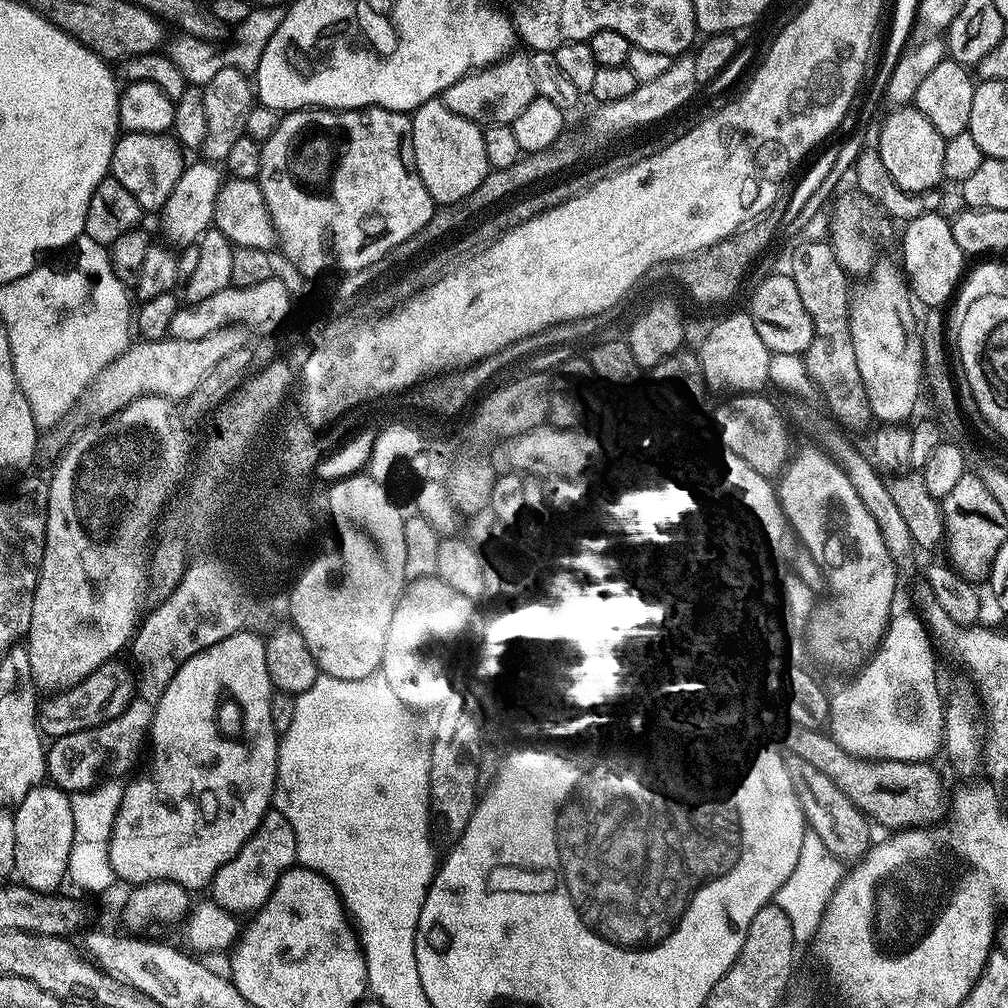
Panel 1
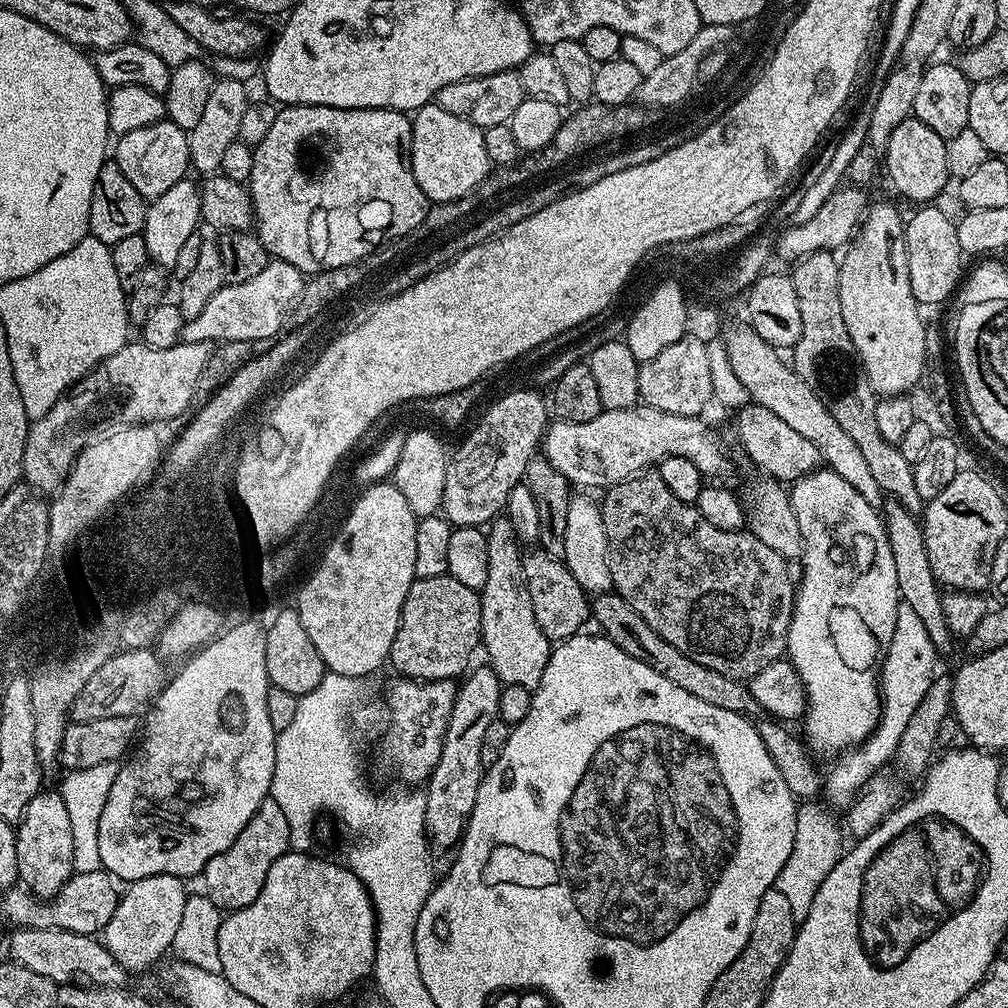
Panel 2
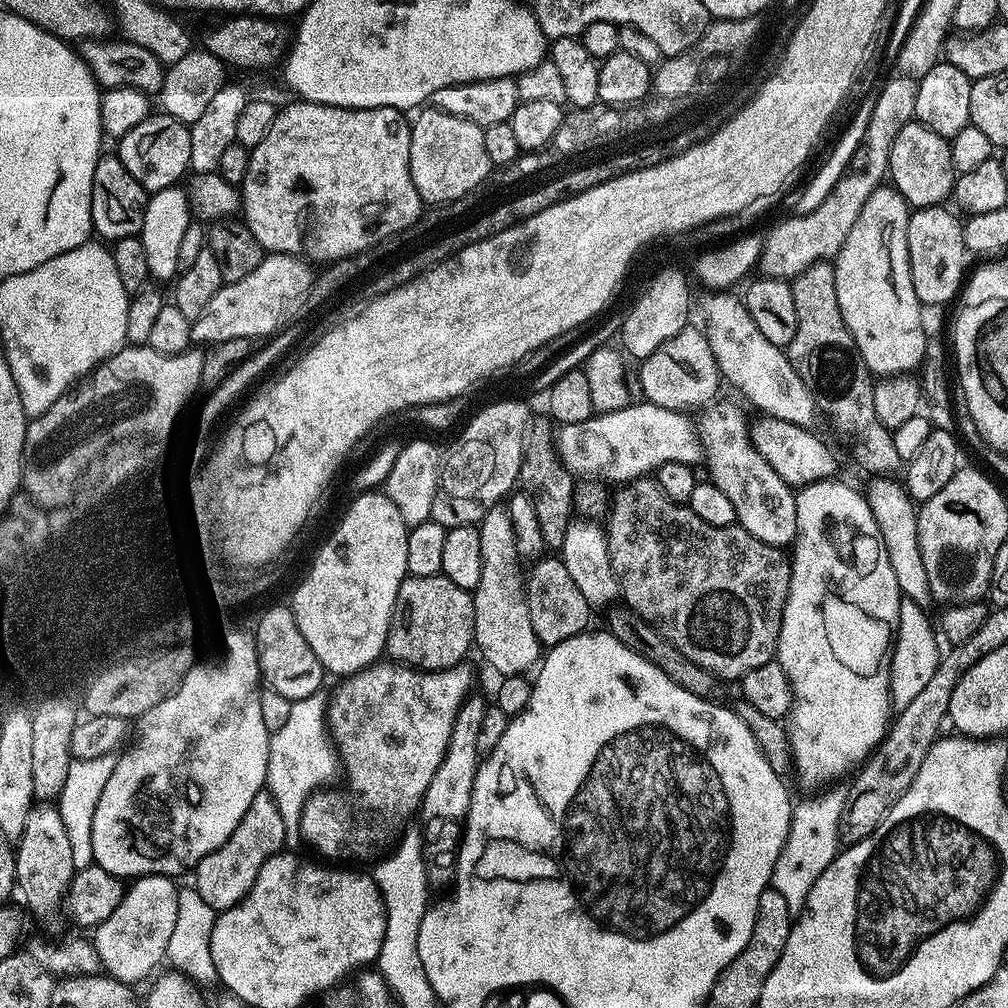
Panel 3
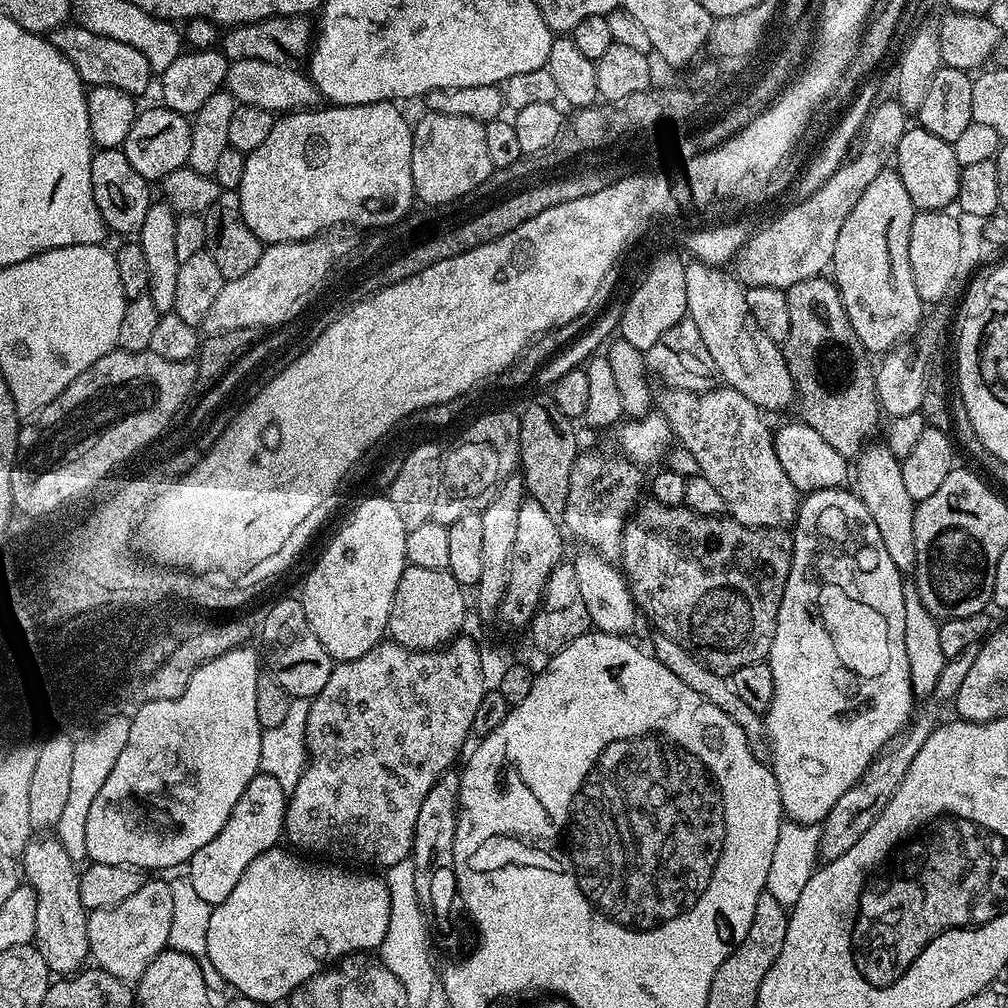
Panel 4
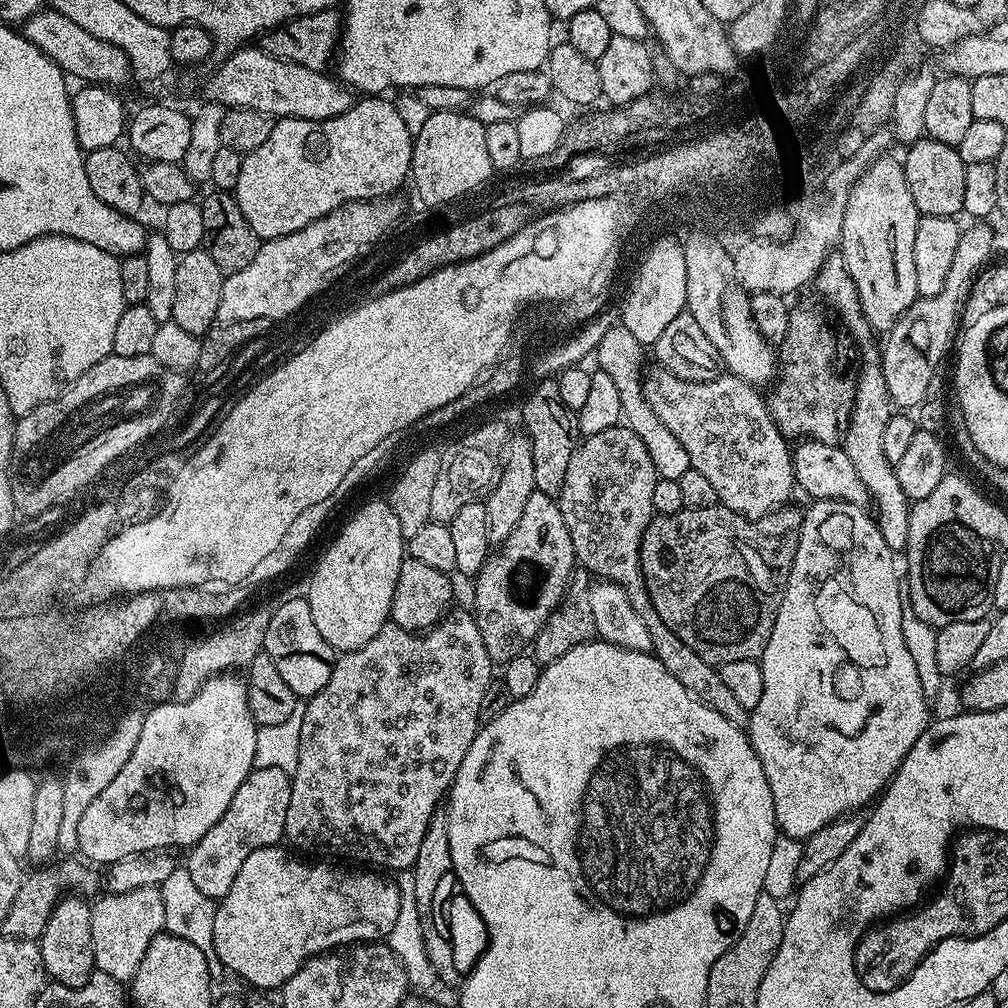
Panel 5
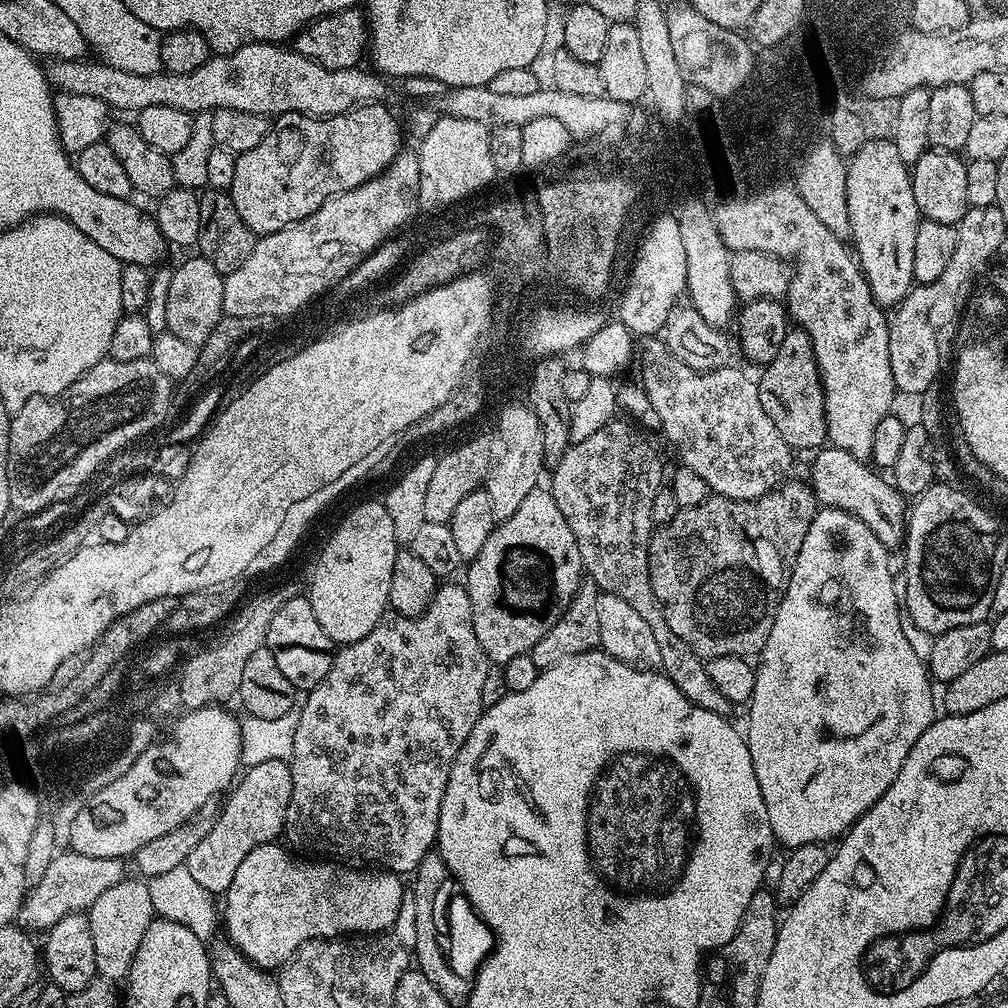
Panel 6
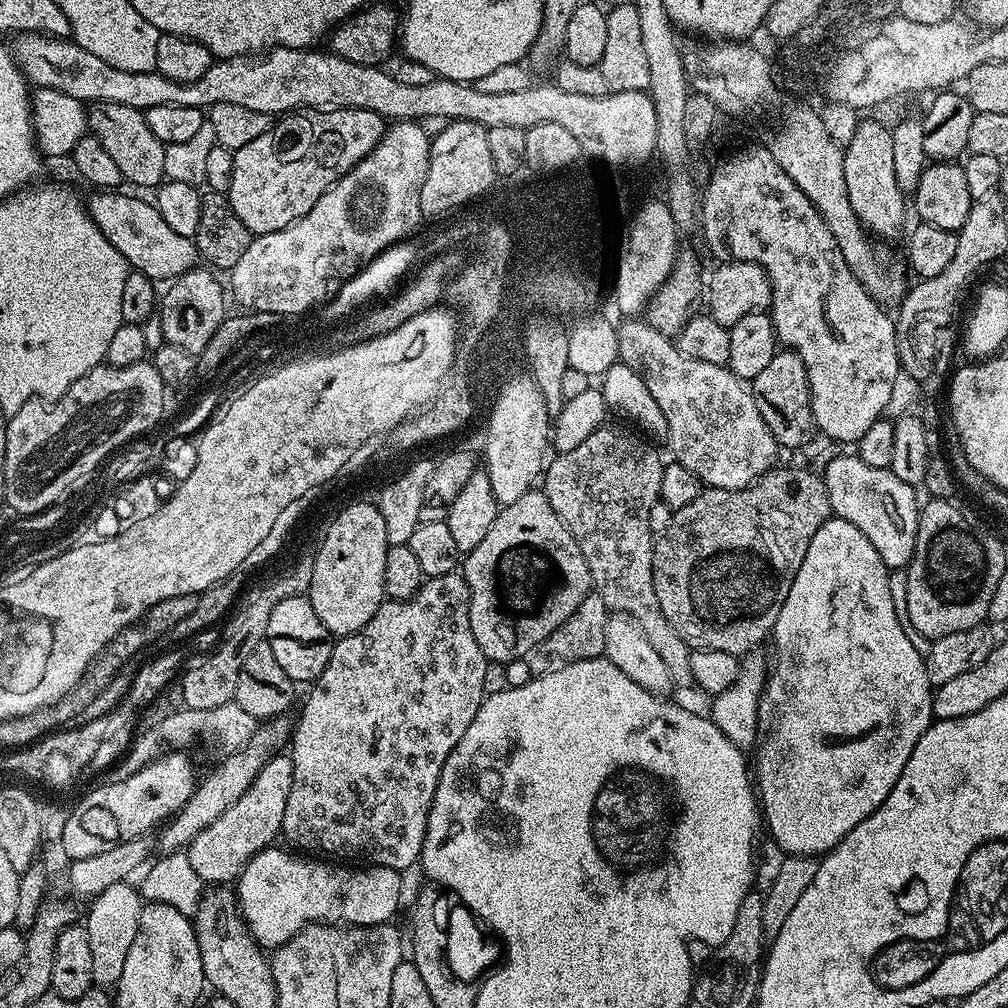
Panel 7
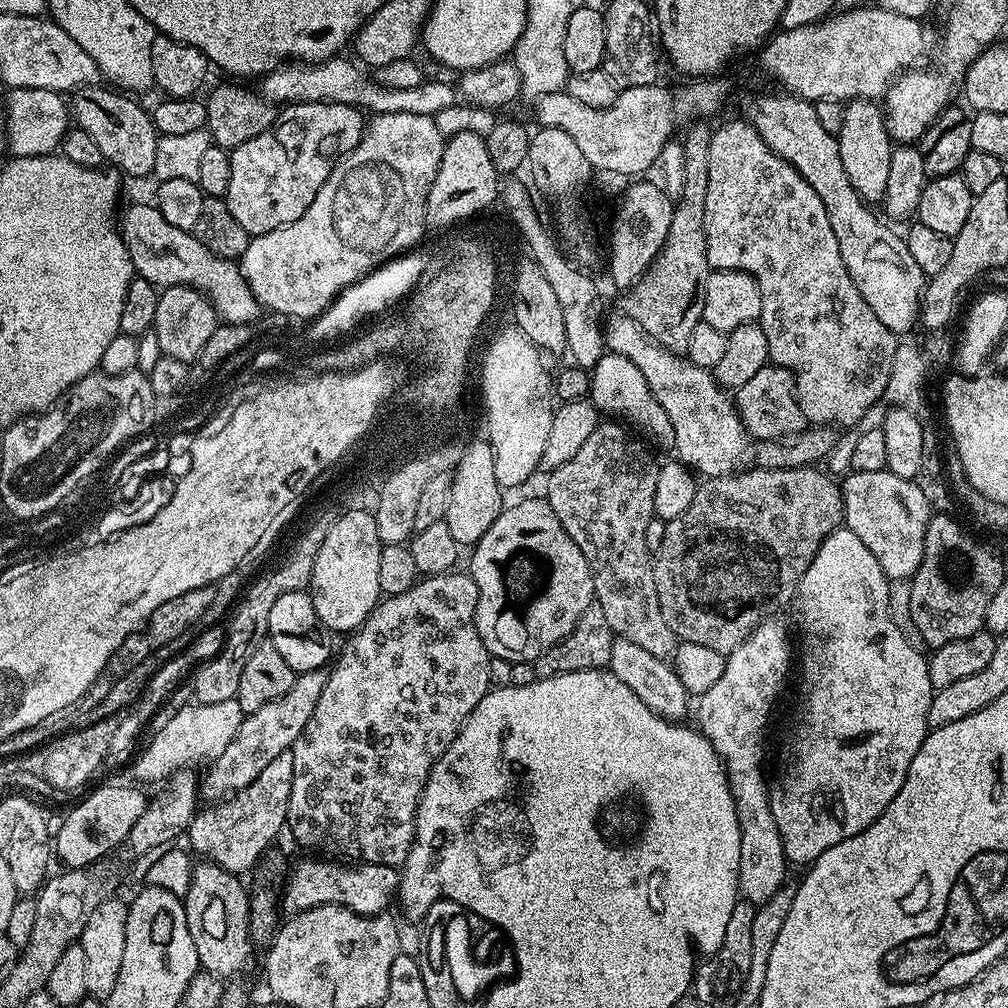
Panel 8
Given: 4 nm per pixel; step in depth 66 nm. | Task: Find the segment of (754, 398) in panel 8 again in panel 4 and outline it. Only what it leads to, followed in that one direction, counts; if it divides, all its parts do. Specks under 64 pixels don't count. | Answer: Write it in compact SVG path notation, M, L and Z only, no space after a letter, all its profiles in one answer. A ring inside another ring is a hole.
M821 274L814 278L806 278L802 282L794 282L794 286L786 289L788 293L788 305L790 306L790 334L784 339L782 351L784 353L784 361L790 370L790 378L796 387L796 399L794 408L800 411L799 419L814 430L818 430L818 434L822 434L822 438L826 438L826 442L830 442L830 446L834 446L834 450L838 450L838 454L842 454L845 458L855 458L864 451L868 435L872 432L872 427L876 424L876 412L878 416L878 401L876 398L876 374L874 364L871 364L870 354L862 346L862 342L858 338L858 334L854 334L854 326L850 326L850 318L844 309L844 303L840 297L840 292L836 288L835 283L827 275ZM828 360L832 364L836 364L836 372L828 373Z

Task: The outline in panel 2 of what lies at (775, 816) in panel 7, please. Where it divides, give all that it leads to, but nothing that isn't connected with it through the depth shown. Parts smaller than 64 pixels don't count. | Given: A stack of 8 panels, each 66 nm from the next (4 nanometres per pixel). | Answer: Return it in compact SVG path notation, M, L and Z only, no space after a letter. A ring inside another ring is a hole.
M811 472L791 485L790 495L801 530L804 577L798 580L796 603L792 606L786 659L792 663L804 687L806 711L802 725L803 735L809 736L807 747L820 756L836 758L863 745L880 723L880 667L888 644L894 638L896 611L902 602L898 574L894 574L894 554L890 554L881 513L837 472Z

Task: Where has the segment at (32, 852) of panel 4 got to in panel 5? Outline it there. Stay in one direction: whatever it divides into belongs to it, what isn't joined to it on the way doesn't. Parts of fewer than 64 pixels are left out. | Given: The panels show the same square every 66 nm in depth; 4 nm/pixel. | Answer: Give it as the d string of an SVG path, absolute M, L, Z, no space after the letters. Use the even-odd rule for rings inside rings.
M76 894L65 895L54 906L45 930L39 936L38 943L45 973L55 983L77 988L88 981L97 971L94 958L94 942L90 934L92 909L87 899Z

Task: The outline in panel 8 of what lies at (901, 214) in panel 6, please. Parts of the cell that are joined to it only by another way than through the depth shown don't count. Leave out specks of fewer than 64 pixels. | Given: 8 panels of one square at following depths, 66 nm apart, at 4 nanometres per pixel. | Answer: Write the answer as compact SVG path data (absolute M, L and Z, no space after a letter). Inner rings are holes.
M854 99L844 104L842 114L842 126L836 136L838 142L838 154L842 154L842 166L846 169L846 176L858 190L858 194L866 202L883 201L884 191L886 190L886 177L890 174L890 154L894 147L894 141L888 135L888 127L884 125L884 110L876 100Z

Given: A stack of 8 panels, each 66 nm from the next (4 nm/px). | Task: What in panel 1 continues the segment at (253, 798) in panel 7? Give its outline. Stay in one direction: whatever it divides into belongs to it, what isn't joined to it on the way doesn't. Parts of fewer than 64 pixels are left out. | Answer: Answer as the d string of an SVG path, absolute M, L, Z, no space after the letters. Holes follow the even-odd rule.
M269 810L242 850L238 850L238 854L234 854L234 858L230 858L230 862L223 864L214 874L210 885L211 903L233 914L254 914L270 898L278 878L296 863L294 829L280 812Z

